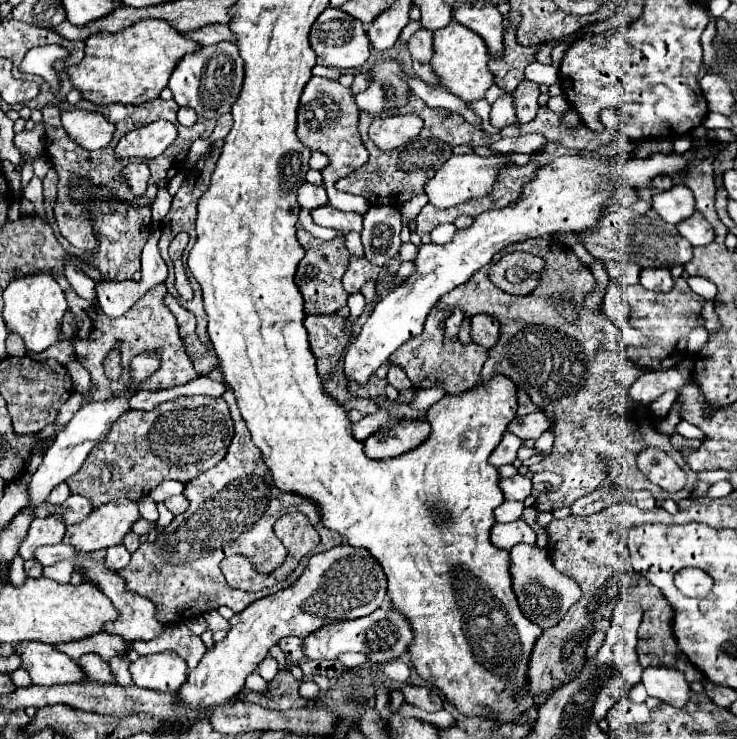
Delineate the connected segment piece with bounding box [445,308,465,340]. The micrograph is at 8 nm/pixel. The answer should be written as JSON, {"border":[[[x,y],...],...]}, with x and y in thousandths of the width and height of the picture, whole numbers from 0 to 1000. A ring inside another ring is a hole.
{"border":[[[617,419],[609,430],[607,430],[607,436],[604,436],[604,441],[607,441],[607,449],[604,449],[604,455],[609,457],[609,460],[615,460],[615,457],[620,457],[620,449],[623,449],[623,438],[626,438],[626,433],[631,430],[631,425],[628,425],[628,419]]]}

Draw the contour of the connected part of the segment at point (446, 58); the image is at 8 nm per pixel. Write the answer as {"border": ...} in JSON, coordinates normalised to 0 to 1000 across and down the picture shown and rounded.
{"border":[[[623,30],[607,32],[601,41],[588,43],[588,76],[585,76],[585,92],[596,111],[620,133],[628,138],[642,138],[658,130],[661,119],[669,114],[669,100],[661,92],[664,73],[655,51],[645,46],[642,41],[626,35]]]}

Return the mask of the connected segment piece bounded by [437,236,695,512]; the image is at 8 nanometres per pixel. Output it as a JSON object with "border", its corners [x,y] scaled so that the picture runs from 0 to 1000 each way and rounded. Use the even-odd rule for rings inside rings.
{"border":[[[748,319],[718,322],[687,334],[670,345],[670,353],[676,353],[682,344],[700,338],[720,341],[739,352],[731,387],[720,398],[693,401],[680,395],[661,376],[661,360],[658,360],[655,365],[647,365],[636,382],[604,398],[596,406],[593,417],[607,414],[617,419],[623,414],[631,419],[634,428],[642,425],[672,428],[680,438],[680,452],[674,465],[664,471],[664,482],[653,501],[653,514],[661,517],[666,509],[682,506],[693,512],[701,520],[701,525],[712,528],[734,555],[750,563],[750,576],[748,576],[748,582],[753,585],[750,609],[737,625],[731,625],[731,631],[720,631],[718,636],[720,639],[748,636],[753,641],[761,641],[764,652],[753,668],[737,666],[734,671],[729,671],[726,687],[731,693],[750,693],[761,685],[775,685],[788,671],[796,671],[799,666],[810,663],[822,648],[830,655],[845,655],[845,663],[878,660],[889,668],[889,674],[905,674],[905,668],[900,668],[897,660],[875,650],[875,644],[867,639],[862,628],[867,612],[872,612],[881,604],[894,604],[902,612],[908,609],[908,617],[916,620],[916,625],[929,636],[932,655],[910,674],[913,677],[932,674],[940,663],[943,639],[932,631],[927,617],[910,606],[908,593],[891,587],[889,579],[883,579],[883,593],[872,593],[868,586],[863,586],[868,575],[864,559],[868,559],[870,547],[862,547],[853,539],[851,528],[867,512],[870,503],[864,503],[859,493],[848,487],[840,444],[821,425],[805,425],[791,417],[794,398],[802,395],[810,384],[802,368],[796,365],[796,360],[786,355],[786,349],[775,336],[767,336],[758,327],[748,327]],[[761,398],[769,398],[769,403],[777,403],[783,409],[786,436],[772,438],[756,422],[756,414],[748,403],[750,401],[756,403]],[[807,436],[810,436],[810,452],[802,444],[802,438],[807,441]],[[851,589],[858,589],[864,598],[853,598],[856,593],[851,593]]]}

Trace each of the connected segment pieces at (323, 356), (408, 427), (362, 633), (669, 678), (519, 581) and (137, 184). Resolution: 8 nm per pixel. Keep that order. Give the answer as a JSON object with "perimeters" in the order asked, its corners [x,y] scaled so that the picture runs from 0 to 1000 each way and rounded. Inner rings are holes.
{"perimeters":[[[[457,425],[417,428],[414,444],[419,452],[422,476],[430,484],[433,509],[446,512],[479,455],[479,438]]],[[[536,568],[531,576],[503,587],[493,598],[493,612],[498,620],[533,620],[552,609],[566,606],[571,598],[577,598],[582,587],[582,571],[579,568]]],[[[509,825],[498,836],[484,836],[484,839],[471,839],[471,842],[457,842],[457,844],[444,844],[417,861],[414,869],[414,885],[422,893],[444,893],[444,890],[457,890],[465,882],[493,882],[501,885],[503,896],[528,896],[533,890],[541,890],[550,880],[552,871],[560,866],[558,847],[552,836],[541,825]]],[[[902,901],[875,904],[870,923],[875,926],[881,942],[889,942],[902,953],[927,958],[935,950],[938,931],[935,931],[927,909],[921,909],[916,904],[902,904]]],[[[701,736],[699,742],[693,742],[693,760],[696,760],[693,766],[696,798],[701,804],[710,831],[734,850],[756,847],[769,831],[769,825],[786,812],[788,806],[786,790],[772,779],[761,777],[758,771],[753,771],[753,766],[742,755],[742,747],[731,739]]],[[[178,219],[170,225],[170,230],[164,233],[164,241],[180,254],[183,265],[191,265],[194,257],[199,254],[199,244],[202,244],[202,227],[197,219]]]]}

